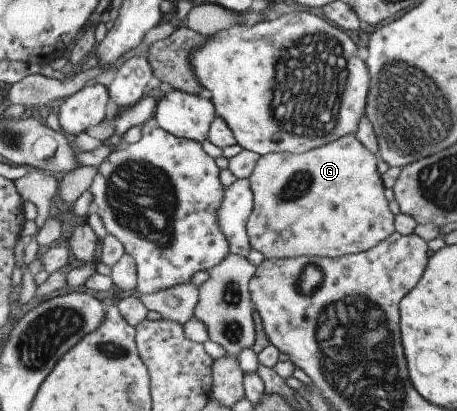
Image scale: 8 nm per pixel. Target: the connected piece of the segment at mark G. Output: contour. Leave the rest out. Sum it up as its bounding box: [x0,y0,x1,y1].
[248,135,396,259]

